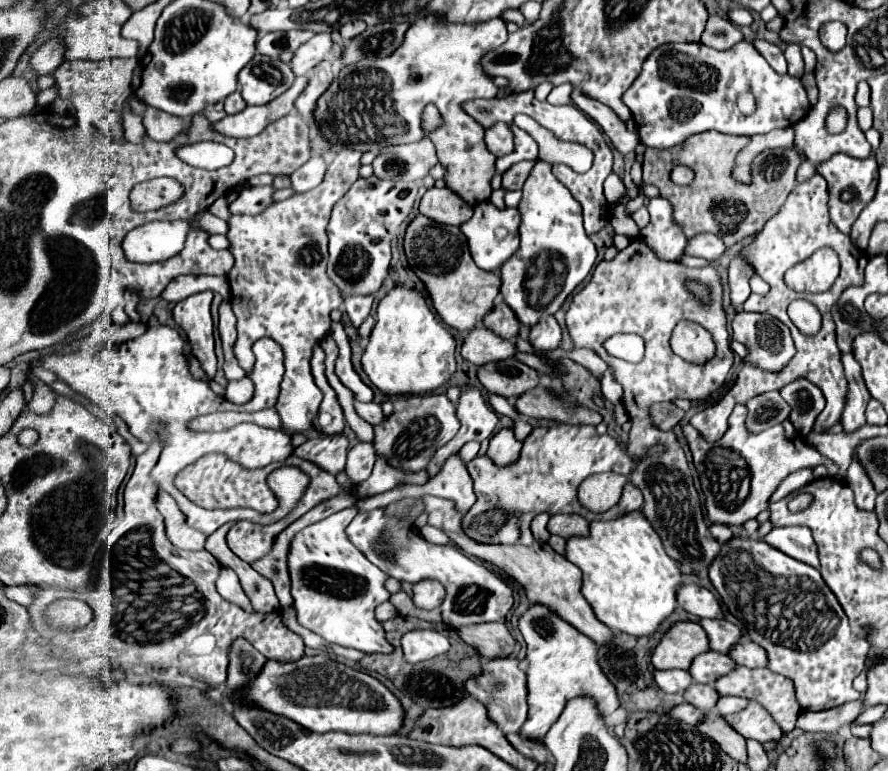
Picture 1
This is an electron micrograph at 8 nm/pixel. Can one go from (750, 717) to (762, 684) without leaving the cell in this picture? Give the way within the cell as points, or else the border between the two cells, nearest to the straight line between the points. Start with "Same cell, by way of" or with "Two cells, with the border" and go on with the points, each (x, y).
Two cells, with the border (749, 700), (757, 701), (762, 705), (774, 718), (774, 721), (780, 725), (784, 733)

